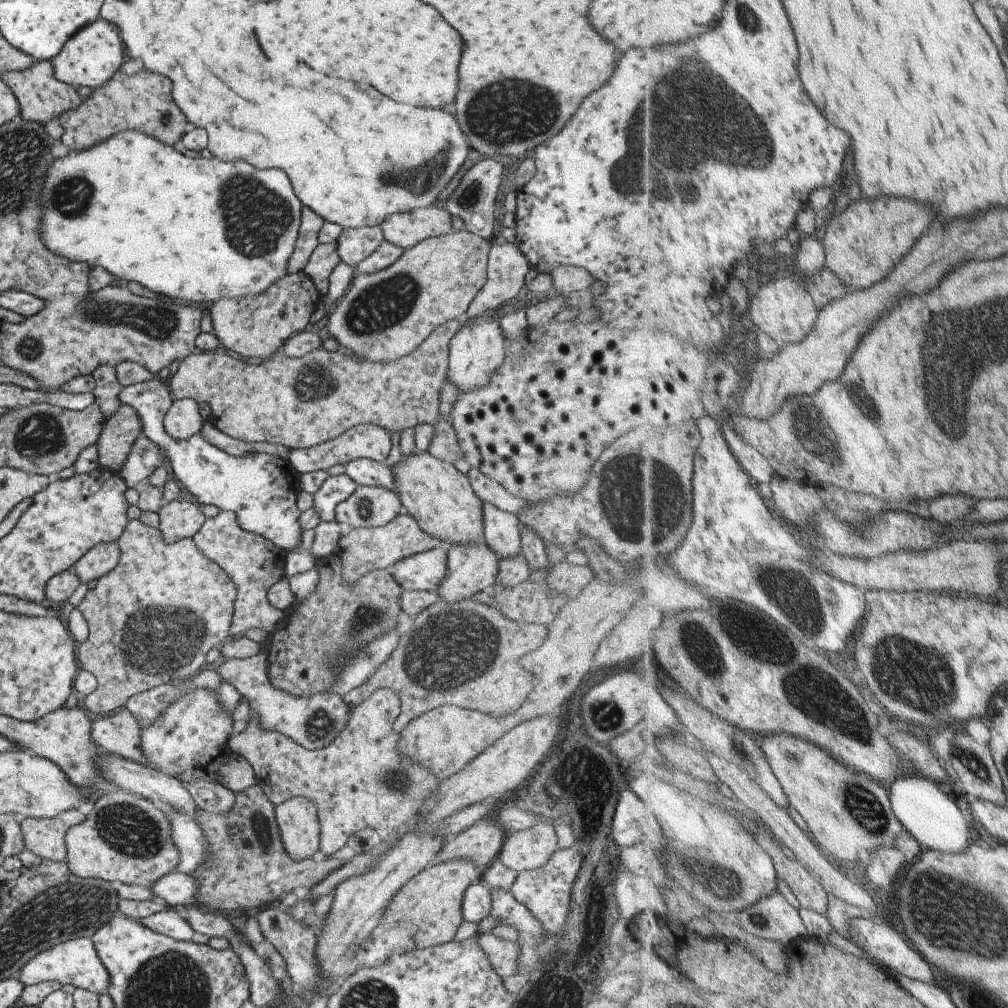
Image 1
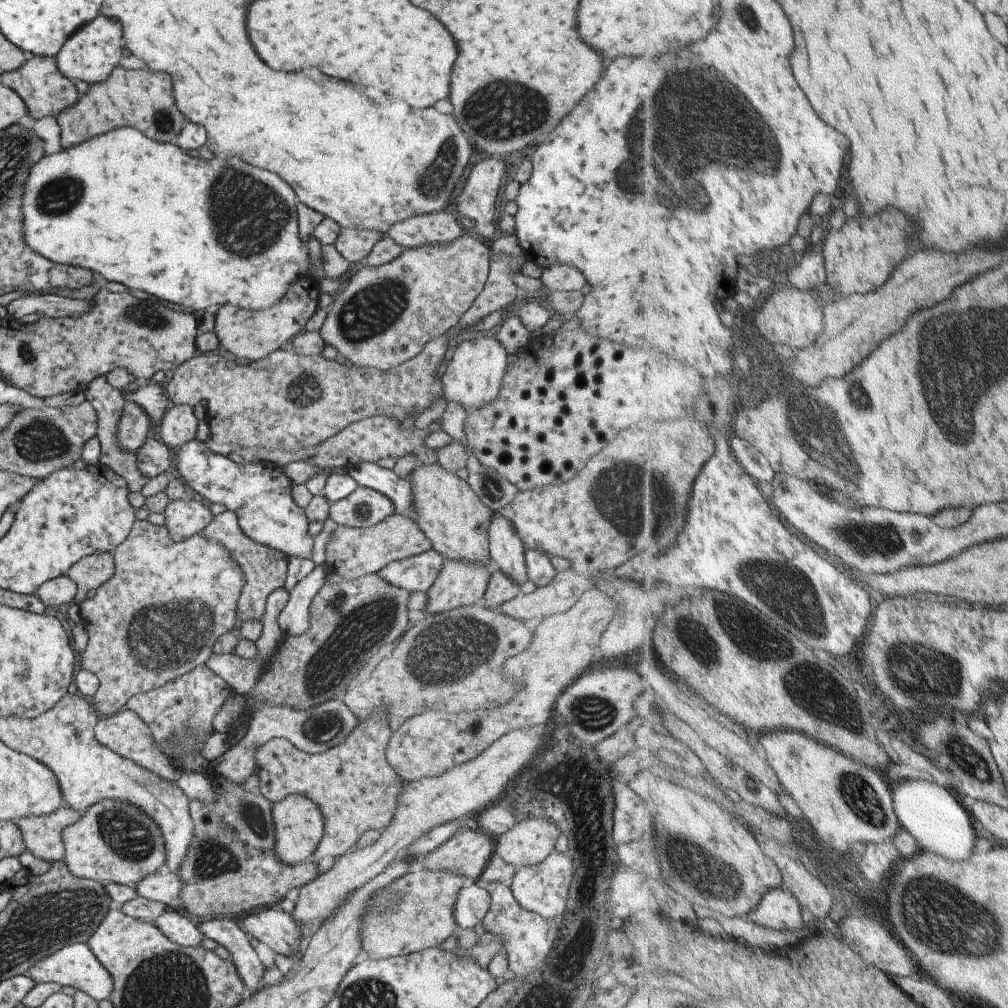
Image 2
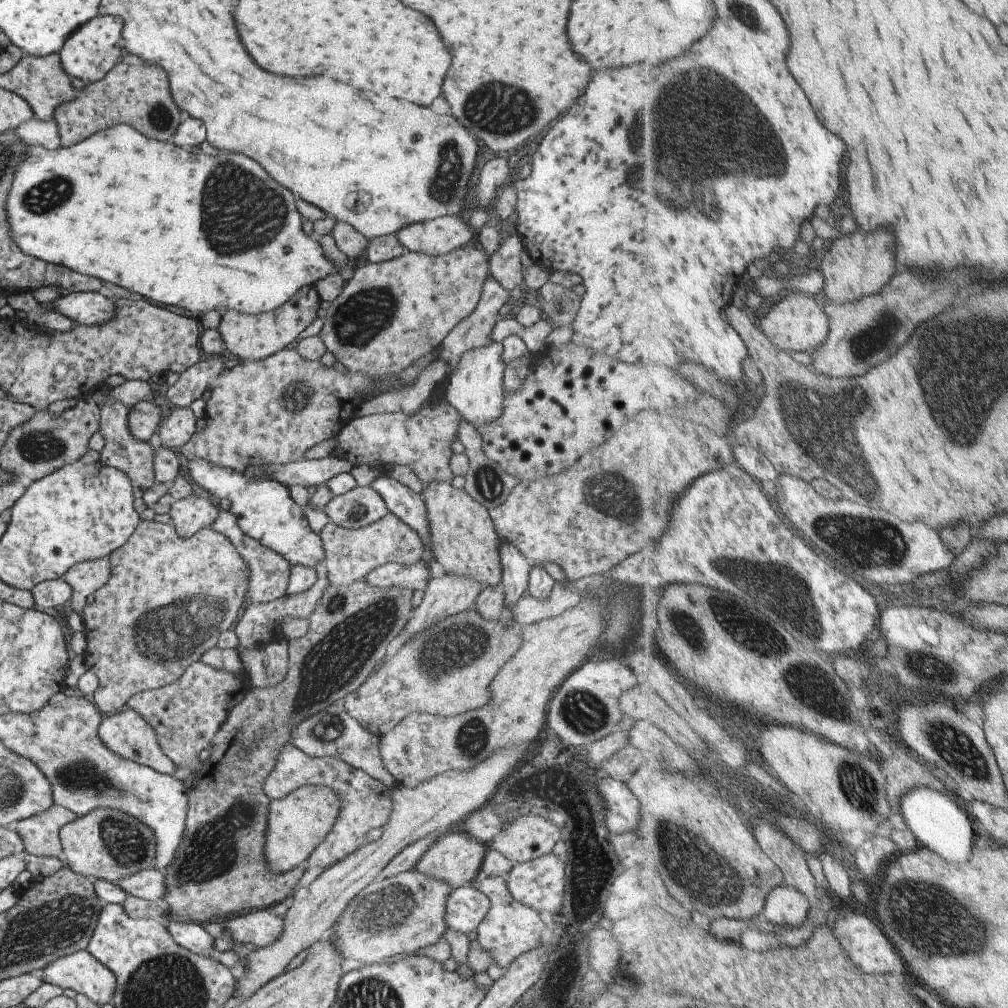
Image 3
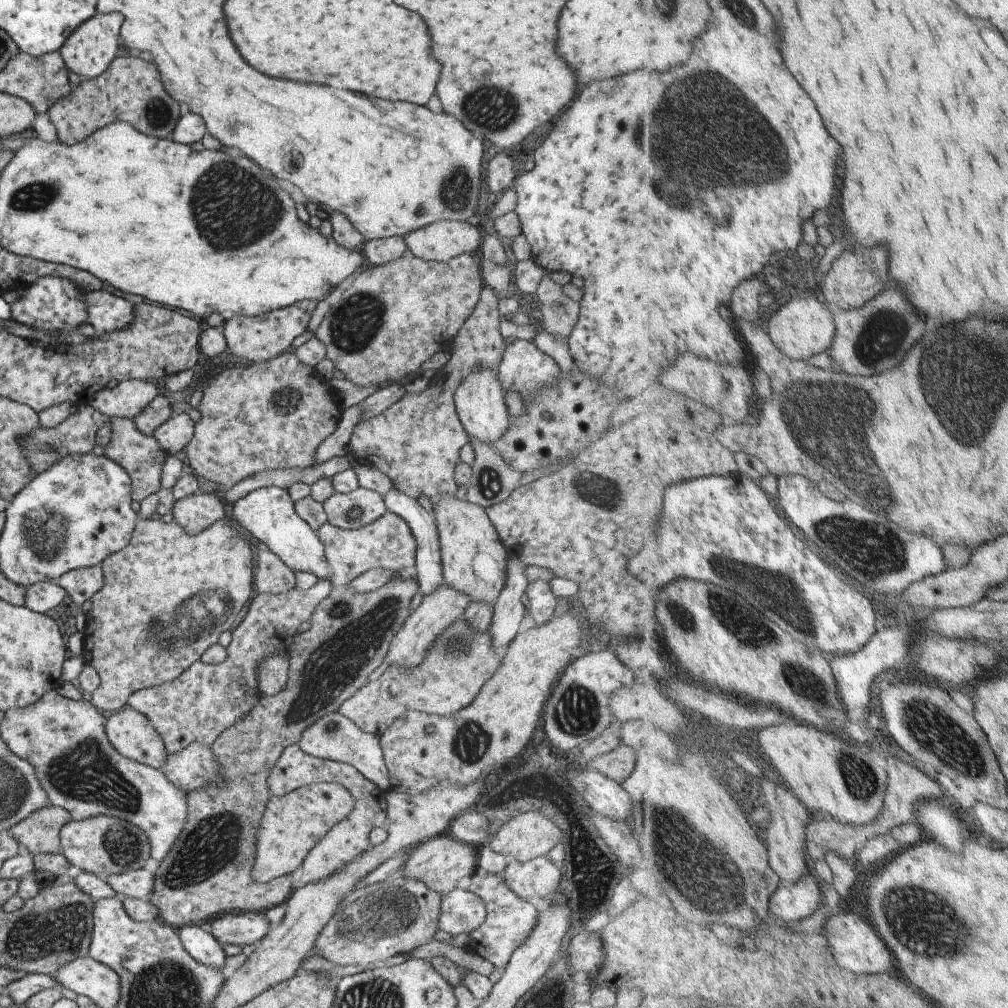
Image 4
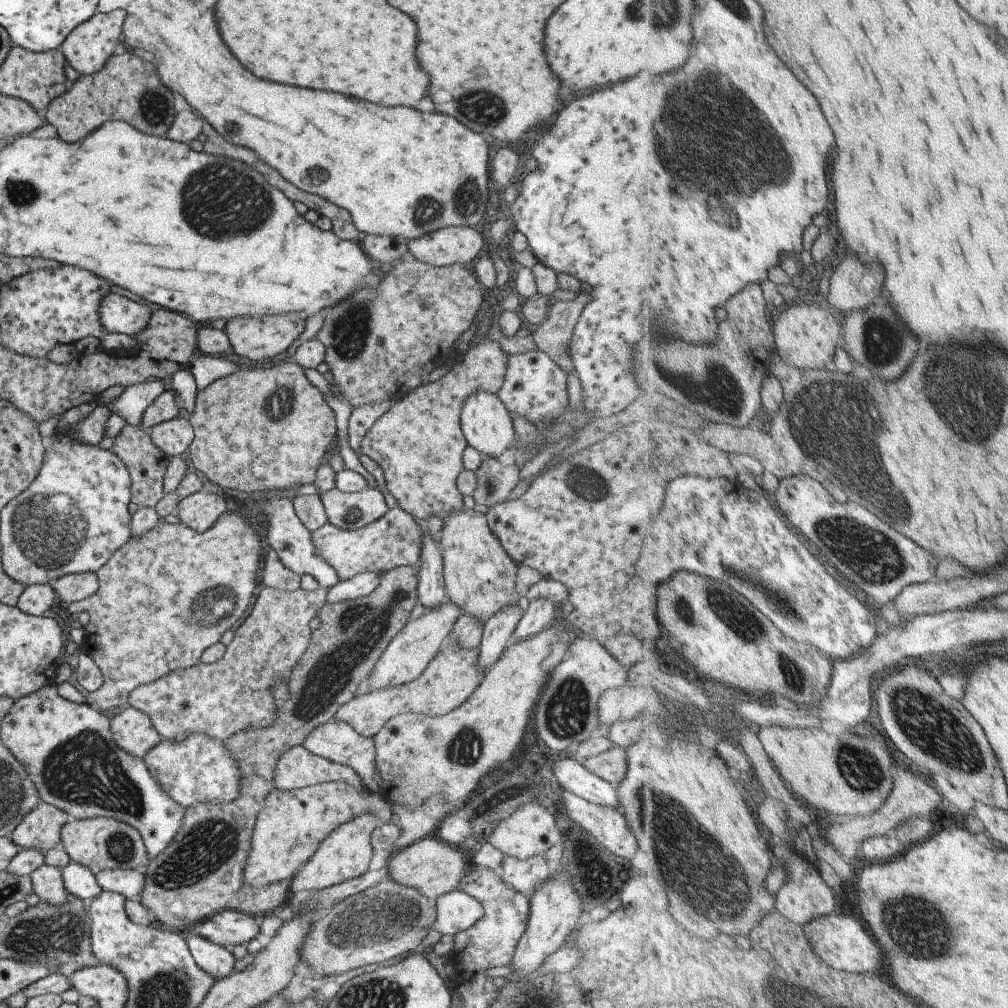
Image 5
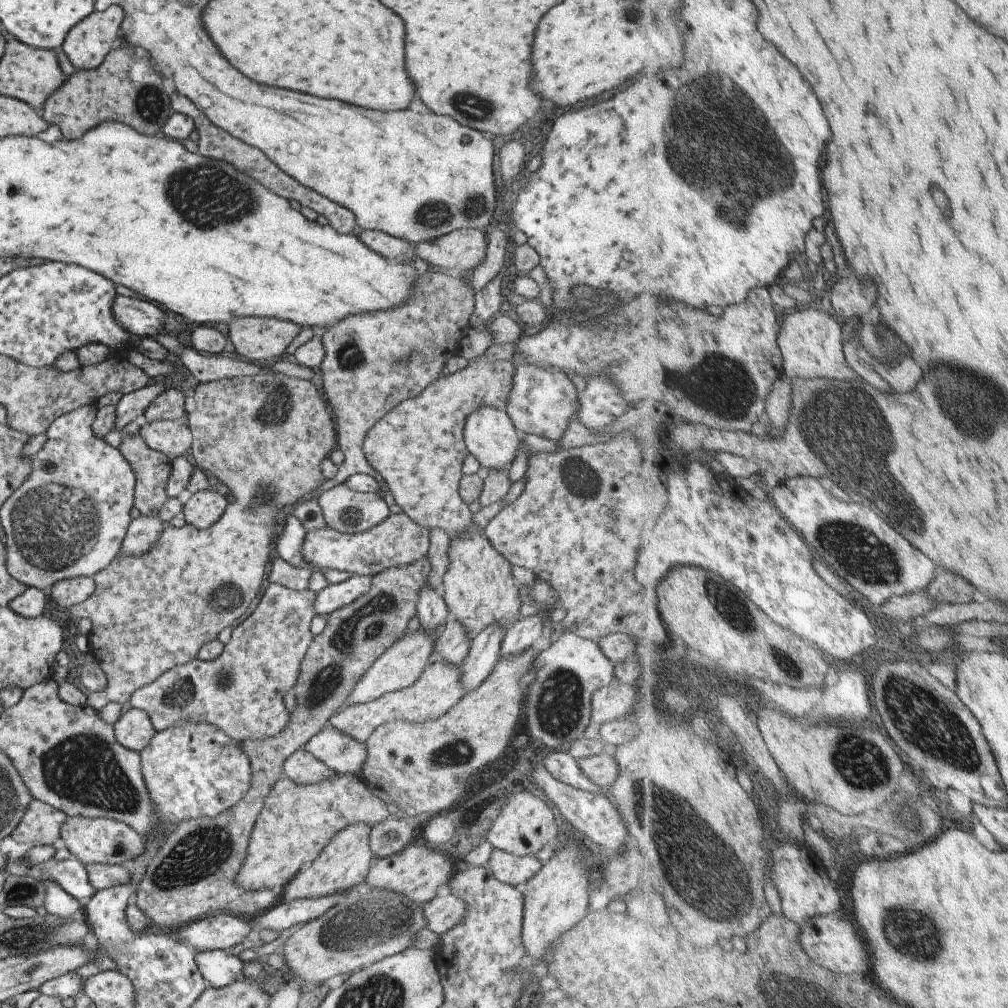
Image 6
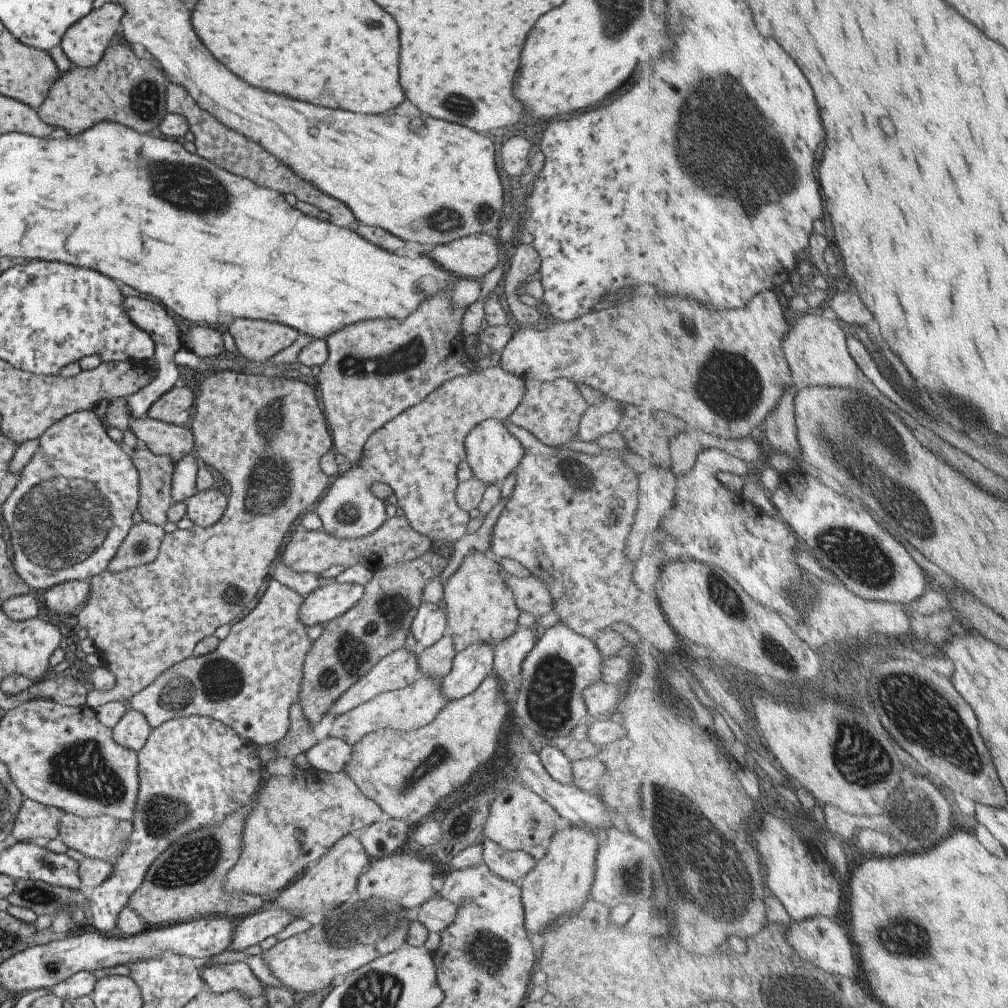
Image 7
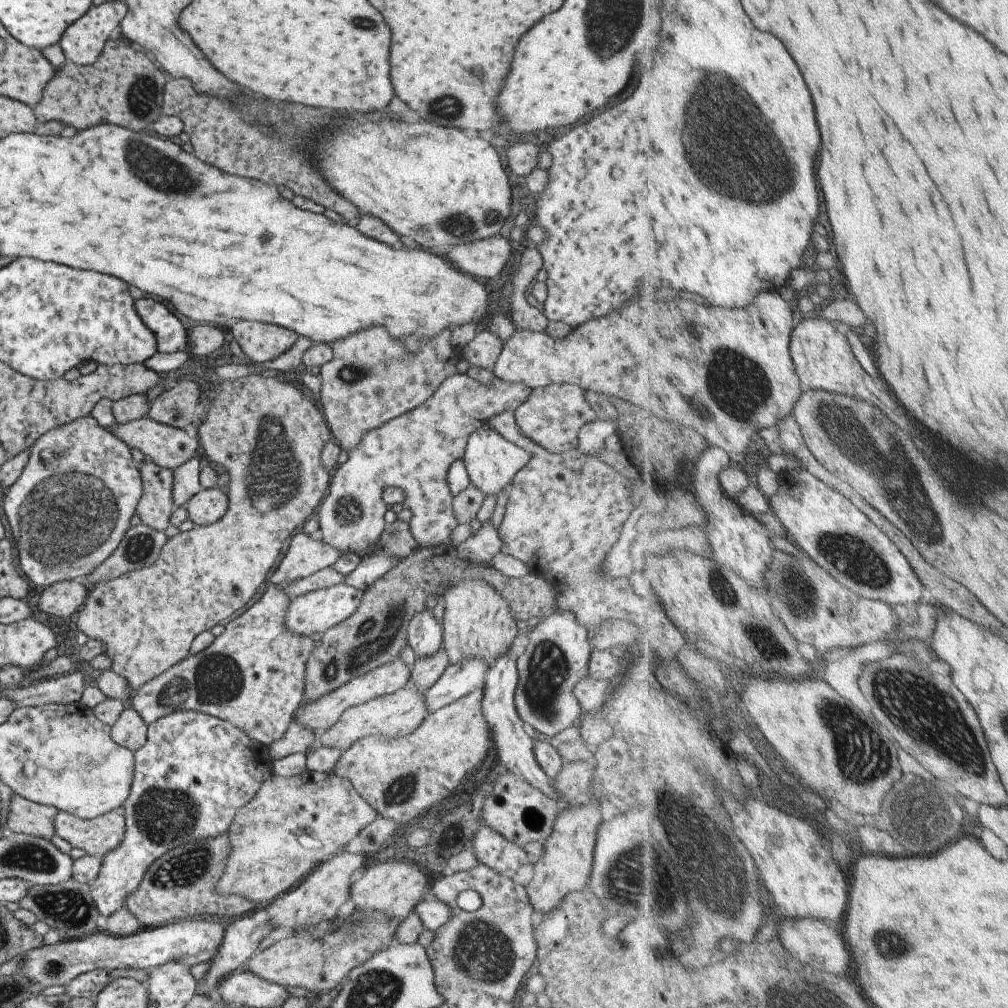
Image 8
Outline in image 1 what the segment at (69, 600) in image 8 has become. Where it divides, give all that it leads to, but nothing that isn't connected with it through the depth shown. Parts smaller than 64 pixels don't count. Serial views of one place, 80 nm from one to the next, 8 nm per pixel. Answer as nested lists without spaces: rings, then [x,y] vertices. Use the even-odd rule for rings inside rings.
[[[116,542],[96,544],[74,562],[71,570],[80,583],[91,586],[98,578],[115,568],[119,553]]]

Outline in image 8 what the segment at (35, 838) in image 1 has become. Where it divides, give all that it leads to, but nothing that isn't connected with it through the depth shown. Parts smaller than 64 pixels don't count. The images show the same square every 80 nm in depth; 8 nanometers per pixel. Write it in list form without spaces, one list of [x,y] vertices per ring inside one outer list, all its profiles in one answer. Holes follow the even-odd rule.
[[[11,795],[6,816],[6,830],[39,838],[53,836],[53,819],[58,810],[40,805],[19,795]]]

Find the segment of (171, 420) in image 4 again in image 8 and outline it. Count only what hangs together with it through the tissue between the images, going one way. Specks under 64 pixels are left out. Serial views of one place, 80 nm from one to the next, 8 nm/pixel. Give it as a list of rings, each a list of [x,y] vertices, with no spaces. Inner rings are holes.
[[[147,415],[124,423],[112,421],[111,426],[106,428],[109,434],[115,435],[129,448],[135,448],[144,454],[147,460],[164,469],[177,468],[186,460],[197,456],[197,438],[192,431],[173,428],[169,425],[151,420]]]

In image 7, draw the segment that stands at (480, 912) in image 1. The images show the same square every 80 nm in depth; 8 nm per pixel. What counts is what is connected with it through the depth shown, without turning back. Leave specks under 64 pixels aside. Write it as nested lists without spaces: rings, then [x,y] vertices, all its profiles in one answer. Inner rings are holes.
[[[434,894],[423,904],[419,905],[417,920],[428,930],[438,933],[447,925],[451,924],[456,913],[456,905],[447,899]]]

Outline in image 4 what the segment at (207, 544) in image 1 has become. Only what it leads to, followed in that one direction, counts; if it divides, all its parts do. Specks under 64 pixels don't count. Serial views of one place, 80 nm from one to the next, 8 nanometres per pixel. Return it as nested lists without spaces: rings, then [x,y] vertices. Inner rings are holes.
[[[252,540],[257,564],[253,568],[252,586],[257,593],[279,594],[294,588],[294,572],[263,543]]]

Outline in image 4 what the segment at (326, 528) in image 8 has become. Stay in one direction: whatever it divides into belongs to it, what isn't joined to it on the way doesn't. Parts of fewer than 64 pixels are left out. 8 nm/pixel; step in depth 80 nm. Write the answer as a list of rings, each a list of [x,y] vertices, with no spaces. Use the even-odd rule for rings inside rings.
[[[487,286],[482,287],[473,312],[447,348],[455,343],[448,361],[431,384],[419,392],[404,393],[381,414],[352,428],[348,451],[376,463],[395,489],[415,500],[425,496],[433,504],[442,496],[455,494],[453,471],[461,461],[457,453],[469,438],[457,418],[453,395],[460,381],[474,369],[486,367],[498,372],[506,347],[498,331],[501,316],[497,313],[497,300],[501,296]],[[357,487],[348,493],[333,493],[322,502],[326,522],[340,529],[358,529],[377,520],[385,511],[385,500],[376,491]]]

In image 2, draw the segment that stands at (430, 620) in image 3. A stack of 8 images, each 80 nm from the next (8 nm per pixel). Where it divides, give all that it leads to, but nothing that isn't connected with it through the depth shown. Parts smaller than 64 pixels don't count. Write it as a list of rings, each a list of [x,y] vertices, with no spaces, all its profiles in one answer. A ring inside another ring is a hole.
[[[445,560],[441,564],[433,584],[425,592],[427,598],[423,610],[424,614],[434,615],[480,603],[490,576],[489,565],[481,567],[475,563],[466,563],[465,561]]]

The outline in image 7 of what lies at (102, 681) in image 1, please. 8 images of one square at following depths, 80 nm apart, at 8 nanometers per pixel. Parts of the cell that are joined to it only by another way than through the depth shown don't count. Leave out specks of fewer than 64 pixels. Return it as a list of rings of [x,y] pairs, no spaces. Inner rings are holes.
[[[224,370],[206,376],[202,383],[195,389],[194,403],[195,415],[190,418],[187,424],[194,438],[194,448],[197,456],[215,470],[219,471],[227,482],[230,484],[229,495],[226,496],[226,507],[222,517],[215,524],[208,527],[200,527],[193,525],[190,529],[176,529],[171,533],[165,533],[159,545],[155,558],[147,564],[125,569],[123,572],[110,573],[107,570],[101,571],[99,574],[89,579],[90,593],[75,611],[77,624],[80,628],[87,630],[87,635],[95,644],[97,653],[104,662],[103,666],[114,676],[115,684],[107,691],[86,692],[86,699],[83,706],[95,710],[98,706],[111,701],[127,701],[136,692],[151,684],[159,674],[166,671],[167,668],[173,666],[179,661],[185,660],[192,656],[192,650],[199,639],[213,635],[213,631],[221,625],[227,625],[233,618],[239,616],[239,612],[243,609],[257,594],[259,586],[263,584],[265,576],[269,573],[269,564],[275,562],[277,556],[277,548],[279,543],[287,532],[297,525],[300,516],[307,510],[313,509],[317,500],[323,495],[323,489],[327,486],[327,475],[320,469],[319,459],[324,452],[332,448],[332,440],[328,431],[326,418],[321,411],[317,388],[314,384],[300,379],[293,378],[270,378],[267,376],[251,375],[249,373],[234,373],[233,371]]]

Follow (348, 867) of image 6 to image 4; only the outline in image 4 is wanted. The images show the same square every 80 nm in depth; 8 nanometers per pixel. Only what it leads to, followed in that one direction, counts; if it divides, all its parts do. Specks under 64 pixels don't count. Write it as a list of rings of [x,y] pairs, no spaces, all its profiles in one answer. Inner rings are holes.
[[[297,744],[285,747],[278,756],[276,763],[268,774],[268,792],[271,795],[284,795],[297,787],[306,787],[313,783],[337,783],[345,787],[354,798],[351,812],[340,820],[315,846],[309,850],[300,864],[297,878],[304,886],[316,883],[342,869],[353,859],[363,854],[369,848],[368,834],[375,827],[386,824],[385,792],[380,791],[351,765],[320,759],[305,754]]]

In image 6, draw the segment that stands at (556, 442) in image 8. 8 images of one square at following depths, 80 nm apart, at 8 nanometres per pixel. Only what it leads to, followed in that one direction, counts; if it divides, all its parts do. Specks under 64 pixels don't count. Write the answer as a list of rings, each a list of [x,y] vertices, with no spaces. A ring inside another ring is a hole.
[[[521,365],[515,367],[504,412],[517,431],[558,441],[567,430],[569,420],[580,411],[578,396],[579,393],[571,385],[569,378],[559,369],[547,370]]]

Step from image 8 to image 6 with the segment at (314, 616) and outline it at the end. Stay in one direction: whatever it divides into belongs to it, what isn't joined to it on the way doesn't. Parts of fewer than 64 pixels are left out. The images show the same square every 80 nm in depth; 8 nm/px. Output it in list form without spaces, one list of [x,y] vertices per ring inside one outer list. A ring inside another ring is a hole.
[[[367,574],[351,575],[347,580],[324,586],[315,593],[312,604],[314,616],[319,615],[325,618],[335,609],[340,609],[357,600],[368,591],[369,587],[370,576]]]

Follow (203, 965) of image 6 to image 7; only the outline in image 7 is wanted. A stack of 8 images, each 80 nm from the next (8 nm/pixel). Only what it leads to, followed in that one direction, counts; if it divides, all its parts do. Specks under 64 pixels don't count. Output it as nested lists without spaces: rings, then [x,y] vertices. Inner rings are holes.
[[[245,962],[209,966],[201,971],[200,976],[215,994],[235,991],[246,999],[263,995],[264,984],[253,975]]]

